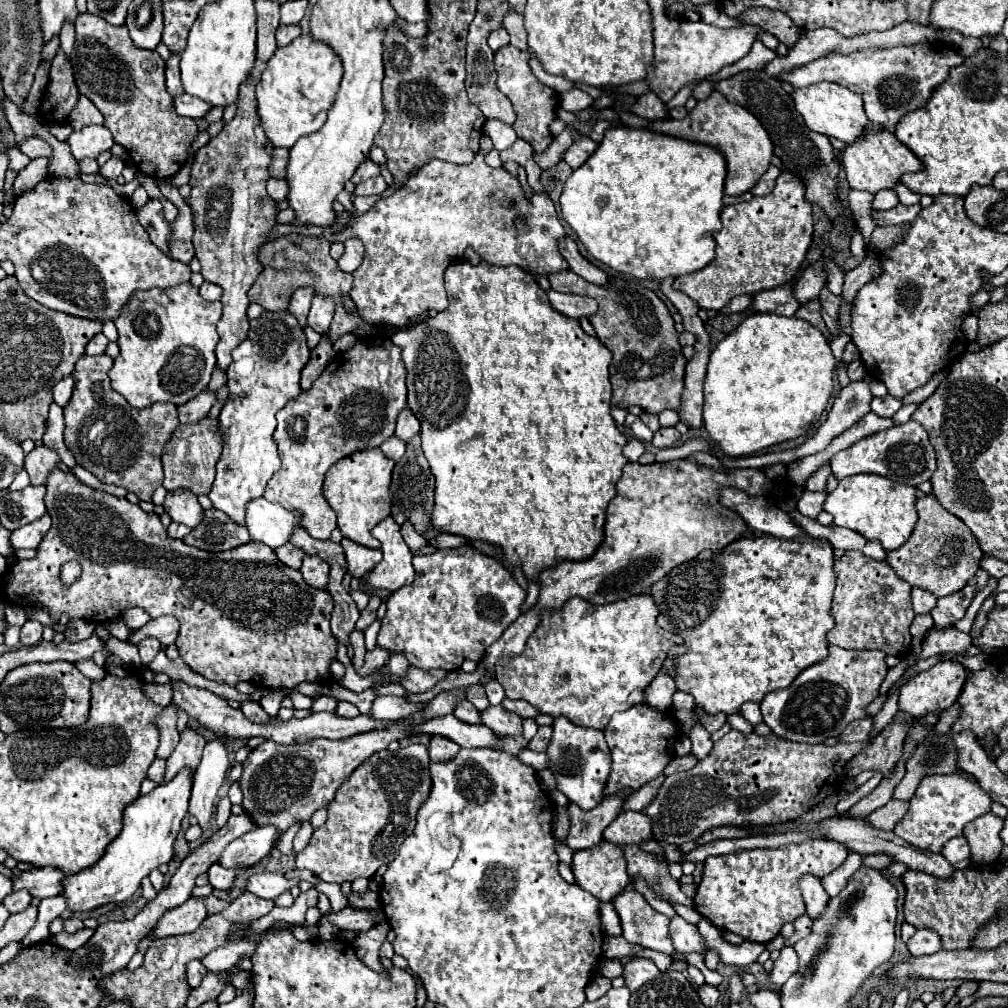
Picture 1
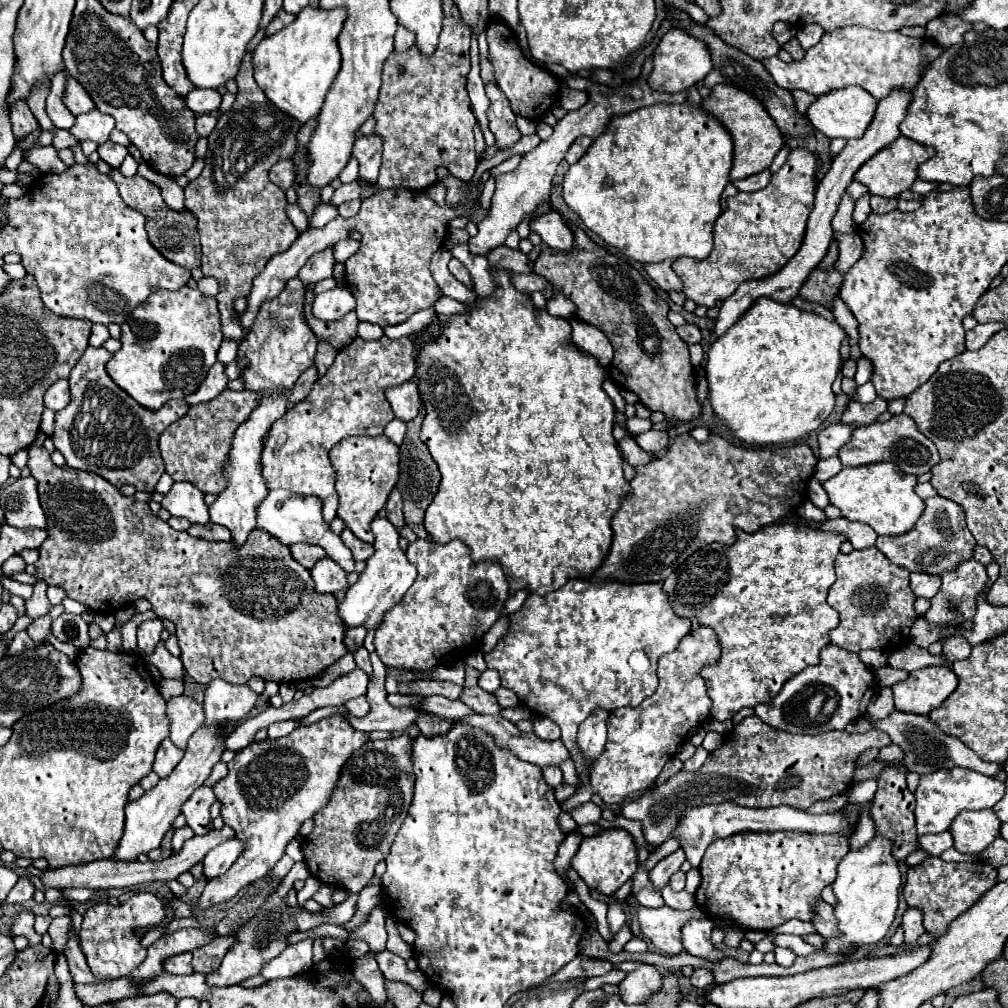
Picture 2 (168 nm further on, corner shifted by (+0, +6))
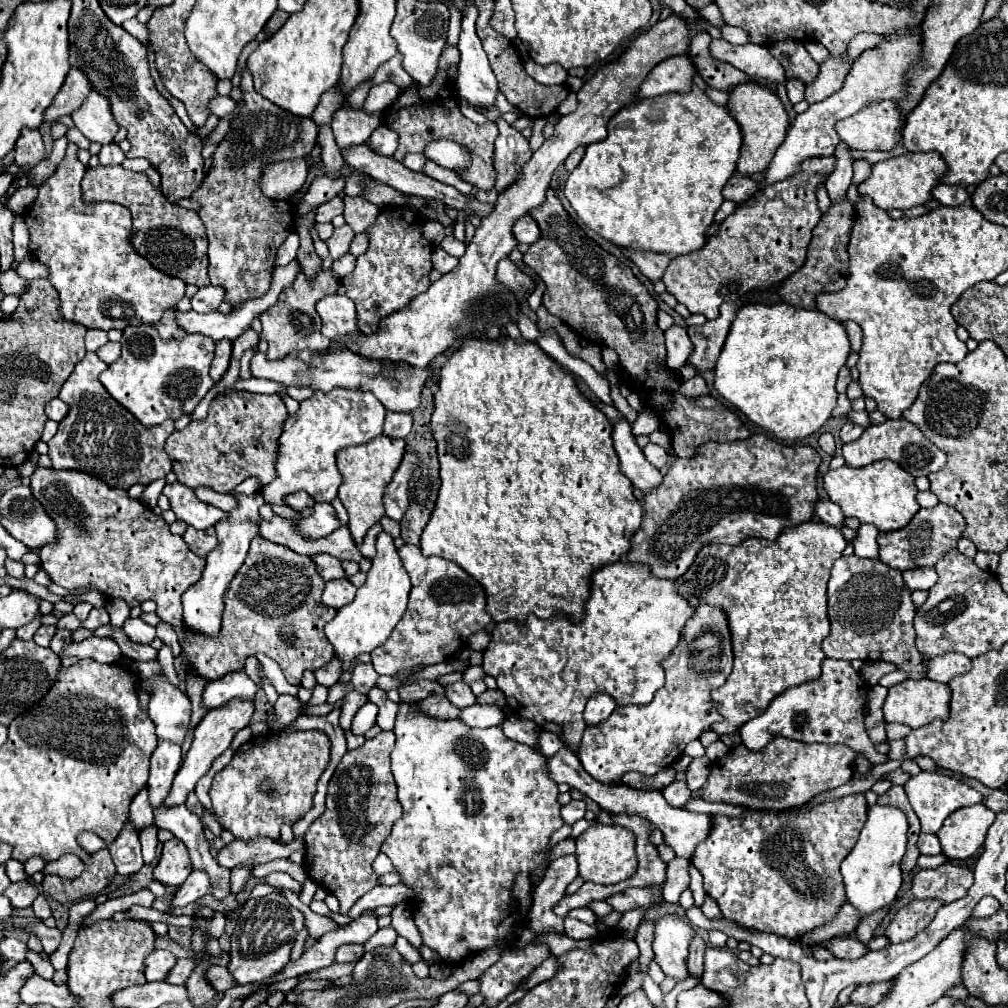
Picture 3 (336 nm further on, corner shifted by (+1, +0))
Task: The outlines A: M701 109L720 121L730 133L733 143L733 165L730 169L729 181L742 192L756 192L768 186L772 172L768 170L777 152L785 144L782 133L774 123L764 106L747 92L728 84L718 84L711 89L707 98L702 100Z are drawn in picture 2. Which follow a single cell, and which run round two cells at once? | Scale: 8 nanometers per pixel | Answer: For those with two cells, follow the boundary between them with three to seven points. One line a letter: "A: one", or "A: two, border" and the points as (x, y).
A: two, border (767, 169), (748, 175), (743, 179), (732, 181)

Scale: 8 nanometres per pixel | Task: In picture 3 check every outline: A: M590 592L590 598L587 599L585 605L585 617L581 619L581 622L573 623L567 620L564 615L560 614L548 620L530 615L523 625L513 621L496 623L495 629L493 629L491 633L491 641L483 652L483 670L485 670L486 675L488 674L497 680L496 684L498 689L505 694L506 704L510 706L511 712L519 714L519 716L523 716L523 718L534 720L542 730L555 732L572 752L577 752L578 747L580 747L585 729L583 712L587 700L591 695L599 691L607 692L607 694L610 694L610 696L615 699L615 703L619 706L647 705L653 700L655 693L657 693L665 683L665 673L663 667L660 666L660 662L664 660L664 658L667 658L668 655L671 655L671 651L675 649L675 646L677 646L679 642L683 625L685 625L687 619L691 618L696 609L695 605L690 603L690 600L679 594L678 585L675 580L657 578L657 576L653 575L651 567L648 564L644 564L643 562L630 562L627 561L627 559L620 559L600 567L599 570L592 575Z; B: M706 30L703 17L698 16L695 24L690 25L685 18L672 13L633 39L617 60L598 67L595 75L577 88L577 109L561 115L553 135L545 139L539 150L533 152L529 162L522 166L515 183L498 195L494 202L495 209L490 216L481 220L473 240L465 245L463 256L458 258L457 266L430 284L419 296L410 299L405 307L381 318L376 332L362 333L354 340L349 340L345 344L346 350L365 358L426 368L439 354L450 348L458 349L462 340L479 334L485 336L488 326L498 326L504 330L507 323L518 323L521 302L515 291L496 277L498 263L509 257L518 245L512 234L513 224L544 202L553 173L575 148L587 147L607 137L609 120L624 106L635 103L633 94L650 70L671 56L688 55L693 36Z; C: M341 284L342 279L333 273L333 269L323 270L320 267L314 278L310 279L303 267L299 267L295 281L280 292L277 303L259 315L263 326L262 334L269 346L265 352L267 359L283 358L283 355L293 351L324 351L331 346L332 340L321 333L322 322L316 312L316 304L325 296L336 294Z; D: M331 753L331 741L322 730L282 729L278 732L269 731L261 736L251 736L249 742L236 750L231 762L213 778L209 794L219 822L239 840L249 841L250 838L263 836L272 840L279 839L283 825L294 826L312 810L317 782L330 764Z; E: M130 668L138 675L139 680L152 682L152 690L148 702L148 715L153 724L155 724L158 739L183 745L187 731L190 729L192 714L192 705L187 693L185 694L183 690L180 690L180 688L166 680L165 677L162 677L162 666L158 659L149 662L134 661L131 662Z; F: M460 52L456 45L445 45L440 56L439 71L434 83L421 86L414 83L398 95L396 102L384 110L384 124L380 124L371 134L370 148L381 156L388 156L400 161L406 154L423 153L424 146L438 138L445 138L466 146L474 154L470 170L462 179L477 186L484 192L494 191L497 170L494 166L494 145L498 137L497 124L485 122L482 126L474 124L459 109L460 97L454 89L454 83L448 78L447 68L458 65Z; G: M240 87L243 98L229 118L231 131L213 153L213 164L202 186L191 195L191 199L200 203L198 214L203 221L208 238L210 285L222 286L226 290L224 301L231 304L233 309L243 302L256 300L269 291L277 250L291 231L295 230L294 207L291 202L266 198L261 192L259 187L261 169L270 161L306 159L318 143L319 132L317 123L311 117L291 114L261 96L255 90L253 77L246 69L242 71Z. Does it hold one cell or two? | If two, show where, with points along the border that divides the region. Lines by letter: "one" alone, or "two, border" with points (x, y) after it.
A: one
B: one
C: one
D: one
E: one
F: two, border (384, 122), (398, 135), (398, 143), (392, 157)
G: one

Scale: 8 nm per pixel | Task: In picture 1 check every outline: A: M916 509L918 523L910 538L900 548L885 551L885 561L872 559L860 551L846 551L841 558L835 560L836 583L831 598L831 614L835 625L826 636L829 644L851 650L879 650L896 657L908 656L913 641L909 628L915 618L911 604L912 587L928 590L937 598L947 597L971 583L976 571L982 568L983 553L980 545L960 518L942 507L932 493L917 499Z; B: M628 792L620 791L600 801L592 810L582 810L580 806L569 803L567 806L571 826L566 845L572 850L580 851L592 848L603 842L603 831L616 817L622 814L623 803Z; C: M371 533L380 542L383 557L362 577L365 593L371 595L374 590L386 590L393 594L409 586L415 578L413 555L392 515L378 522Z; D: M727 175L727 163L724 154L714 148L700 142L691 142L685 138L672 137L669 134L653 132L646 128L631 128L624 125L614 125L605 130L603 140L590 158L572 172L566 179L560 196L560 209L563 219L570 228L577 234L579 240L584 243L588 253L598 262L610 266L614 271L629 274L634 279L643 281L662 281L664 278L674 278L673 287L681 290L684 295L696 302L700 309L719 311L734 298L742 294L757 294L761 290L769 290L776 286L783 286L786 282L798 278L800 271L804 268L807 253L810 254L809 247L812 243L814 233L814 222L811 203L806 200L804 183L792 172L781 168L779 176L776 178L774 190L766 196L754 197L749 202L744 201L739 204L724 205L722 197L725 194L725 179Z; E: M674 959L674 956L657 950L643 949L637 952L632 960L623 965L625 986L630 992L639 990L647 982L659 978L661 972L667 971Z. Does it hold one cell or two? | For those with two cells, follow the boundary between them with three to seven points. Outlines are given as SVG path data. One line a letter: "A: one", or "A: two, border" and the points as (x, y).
A: two, border (886, 561), (888, 566), (912, 586)
B: one
C: one
D: two, border (723, 206), (719, 214), (720, 228), (713, 235), (714, 256), (701, 269), (674, 278)
E: two, border (635, 957), (649, 959), (661, 971)

